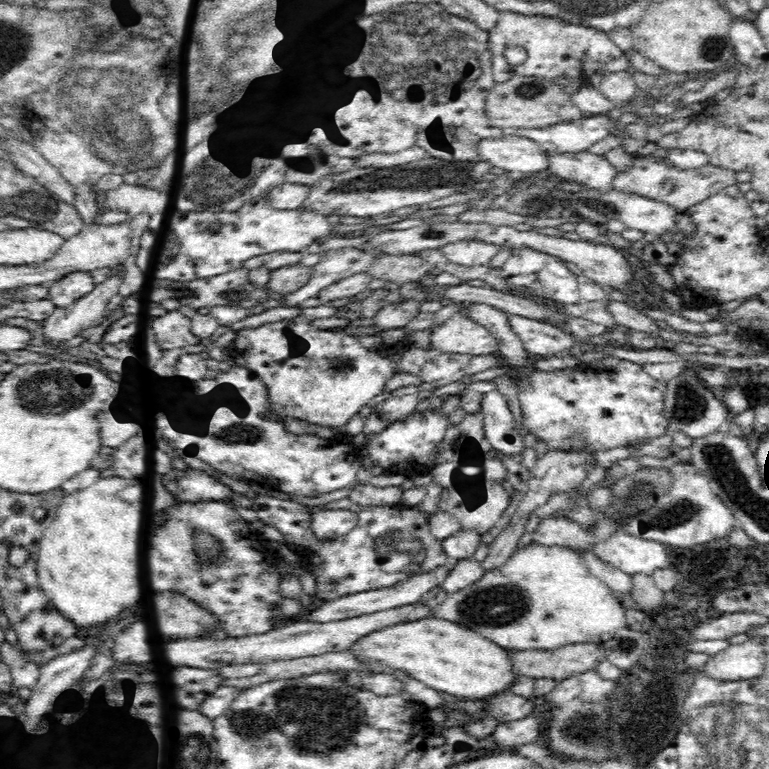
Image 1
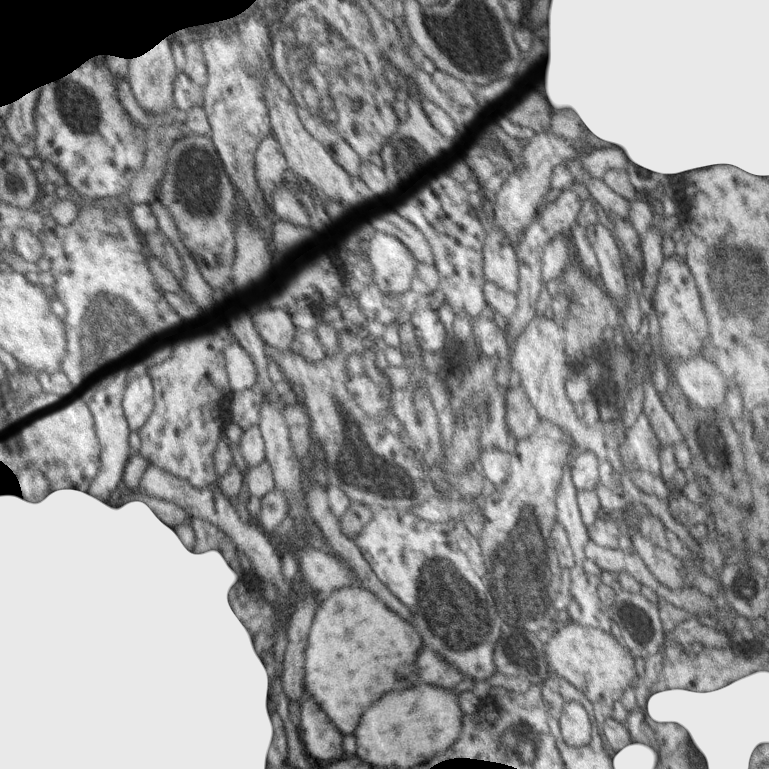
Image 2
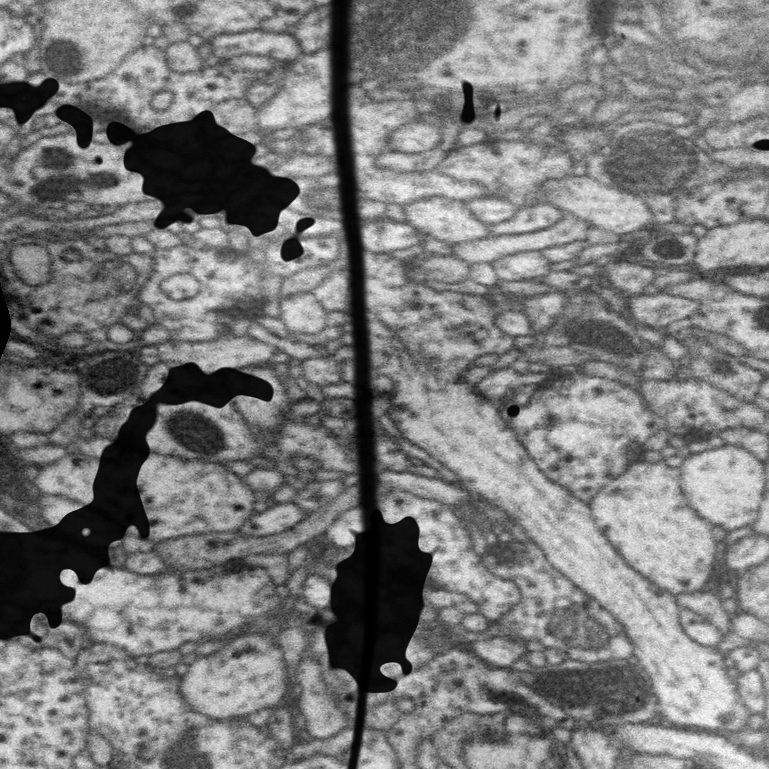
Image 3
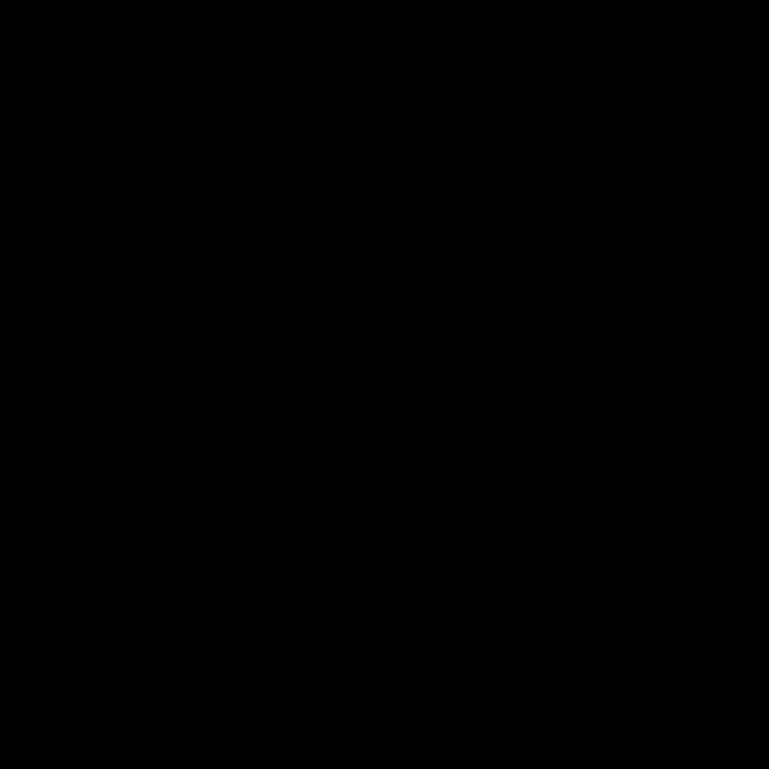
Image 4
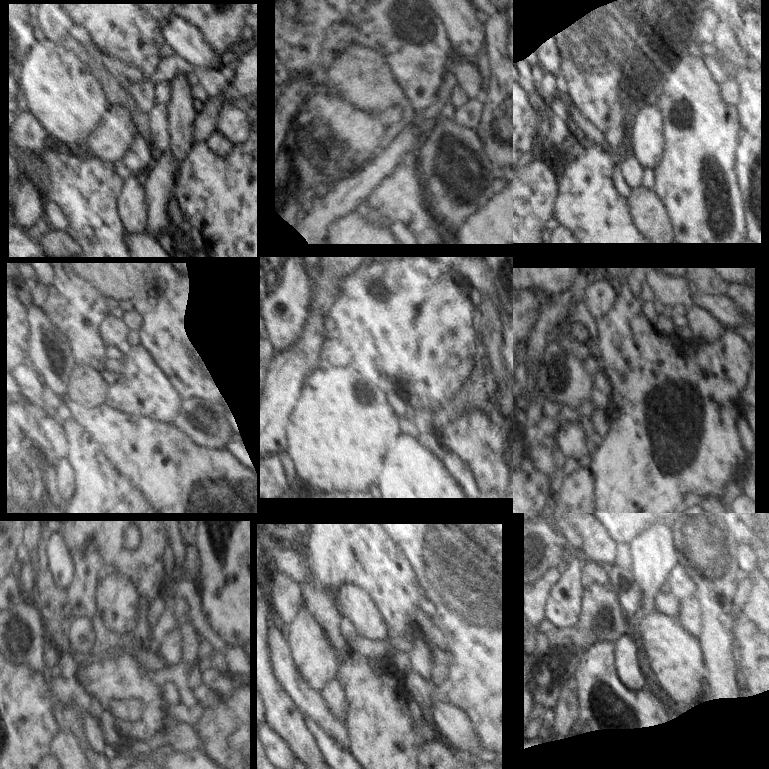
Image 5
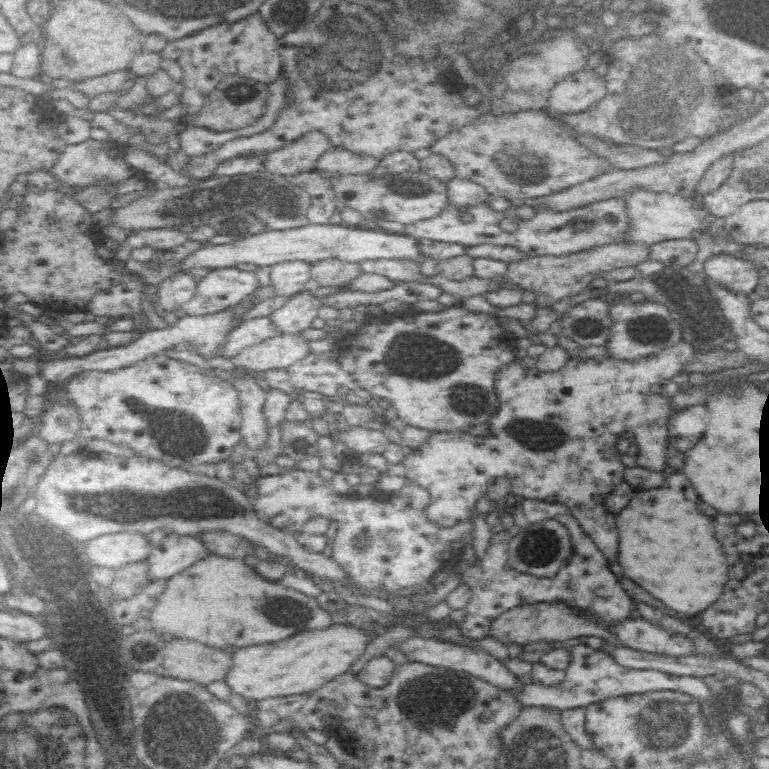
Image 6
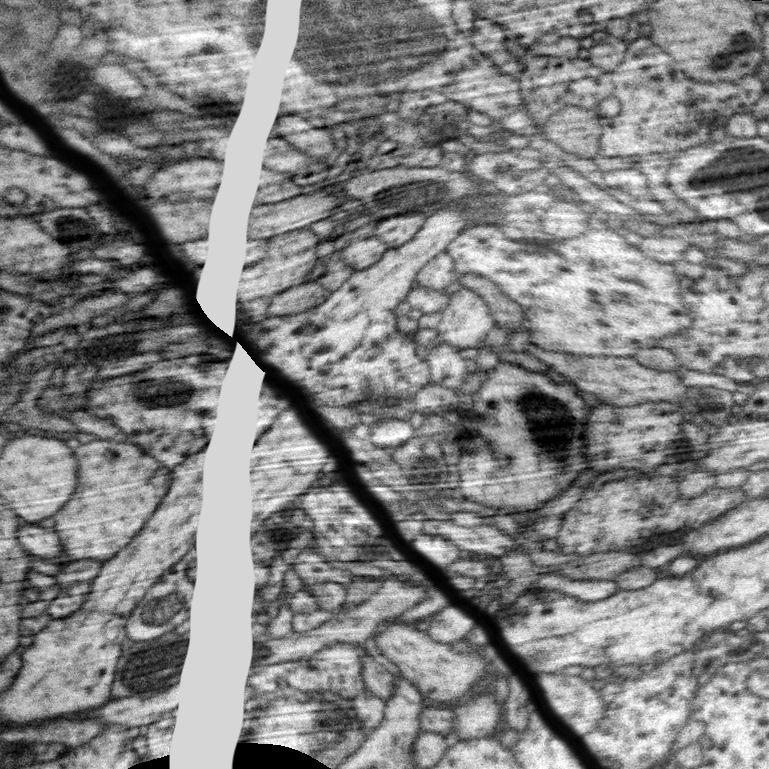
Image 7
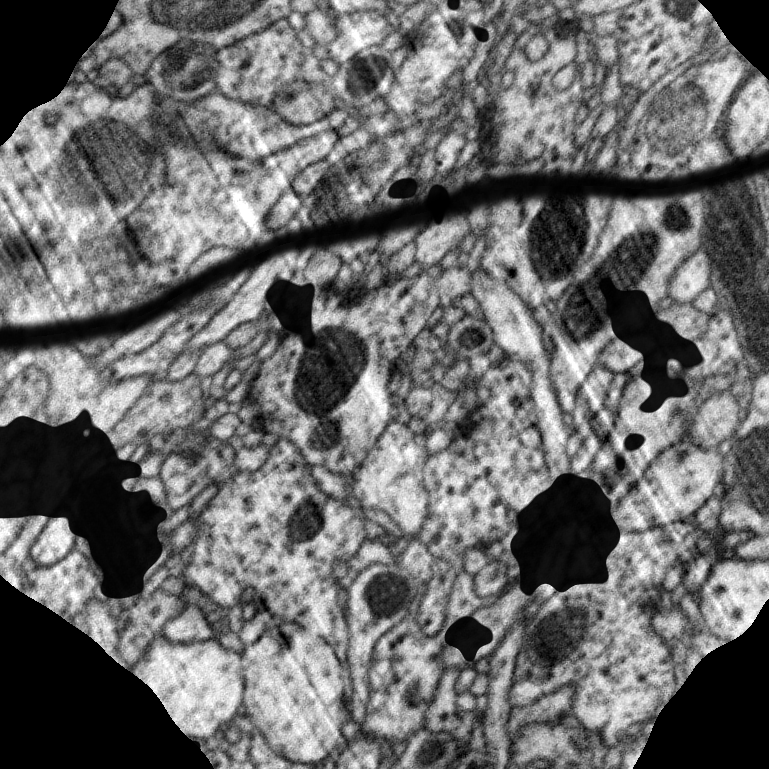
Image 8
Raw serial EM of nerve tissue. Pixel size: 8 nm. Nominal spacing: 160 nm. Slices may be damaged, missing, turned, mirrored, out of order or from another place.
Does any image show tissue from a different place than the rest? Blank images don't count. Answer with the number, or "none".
none

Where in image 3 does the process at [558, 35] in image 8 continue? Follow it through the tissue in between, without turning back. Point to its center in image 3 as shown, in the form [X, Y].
[74, 301]

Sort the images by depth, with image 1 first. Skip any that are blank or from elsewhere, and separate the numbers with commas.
1, 6, 8, 5, 3, 7, 2

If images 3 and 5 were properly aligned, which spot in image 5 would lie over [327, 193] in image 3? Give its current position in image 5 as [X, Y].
[40, 488]

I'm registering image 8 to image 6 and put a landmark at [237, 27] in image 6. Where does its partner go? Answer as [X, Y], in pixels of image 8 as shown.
[236, 44]

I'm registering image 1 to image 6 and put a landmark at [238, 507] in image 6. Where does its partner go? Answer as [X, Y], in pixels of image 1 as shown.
[518, 504]

